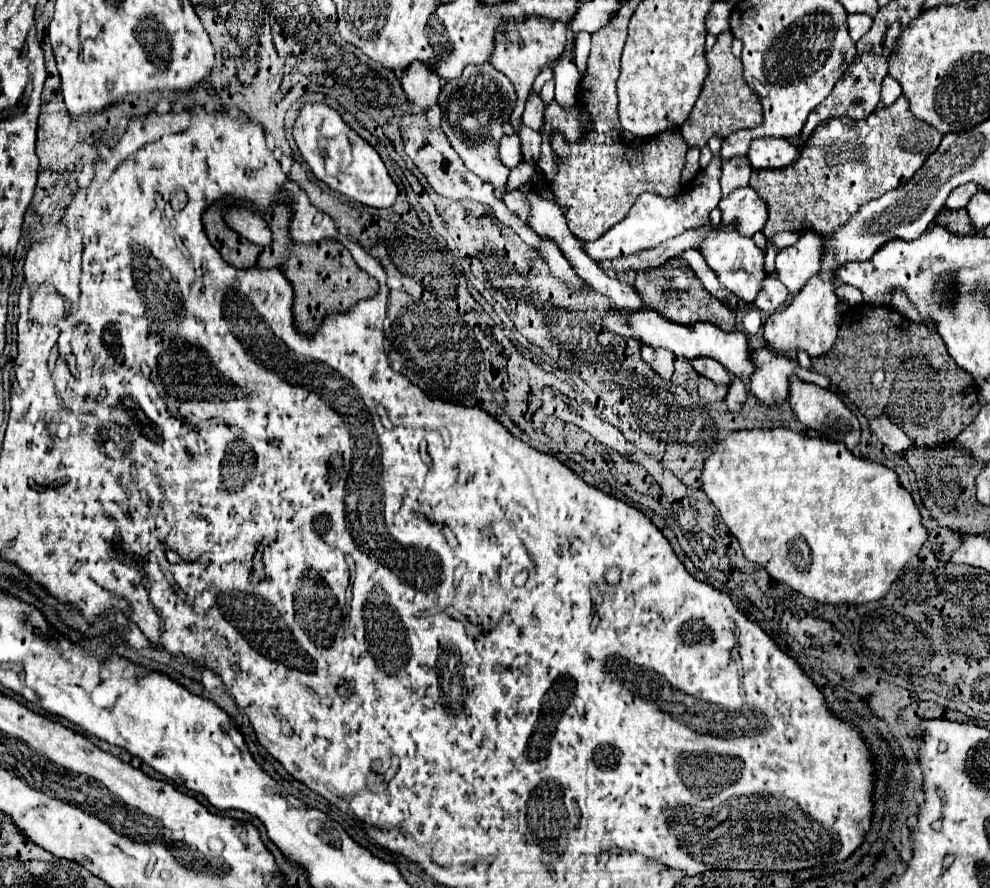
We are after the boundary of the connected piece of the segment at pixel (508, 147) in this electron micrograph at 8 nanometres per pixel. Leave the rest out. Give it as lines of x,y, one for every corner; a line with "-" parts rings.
505,135
501,139
499,145
499,155
503,165
507,165
509,169
513,169
517,163
523,161
523,153
521,153
521,141
517,135

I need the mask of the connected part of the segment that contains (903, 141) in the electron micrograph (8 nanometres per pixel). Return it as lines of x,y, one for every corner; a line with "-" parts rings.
903,95
891,107
873,111
869,115
869,119
863,119
863,121
855,121
851,117
823,121
809,137
805,151
801,153
801,157
797,159
795,165
785,167
785,169
763,169
763,171
753,173
749,185
767,203
767,211
769,211
763,233
773,237
775,233
781,233
781,231
813,229
813,231
821,231
829,237
839,227
843,227
849,221
849,217
853,217
861,209
861,205
877,199
877,197
885,195
887,191
893,191
899,185
903,185
905,181
909,181
909,177
913,177
913,173
917,173
917,169
925,163
925,157
929,153
933,153
933,149
937,149
937,145
941,143
941,137
943,135
939,131
935,131
931,125
927,125
911,115
909,103

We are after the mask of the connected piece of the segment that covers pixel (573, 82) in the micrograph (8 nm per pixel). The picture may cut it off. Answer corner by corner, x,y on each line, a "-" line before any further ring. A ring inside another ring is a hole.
575,49
563,53
553,67
555,79
554,99
565,109
577,103
577,87
579,87
579,73
575,67

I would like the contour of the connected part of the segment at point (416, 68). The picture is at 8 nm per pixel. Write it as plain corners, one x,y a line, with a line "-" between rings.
413,63
409,69
403,71
401,85
407,93
407,99
417,105
417,109
429,111
437,105
441,93
441,79
437,77
437,73
433,73
433,69
421,63

